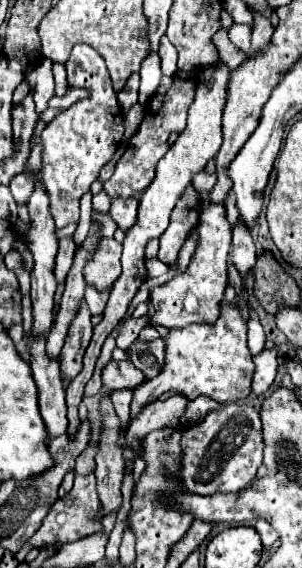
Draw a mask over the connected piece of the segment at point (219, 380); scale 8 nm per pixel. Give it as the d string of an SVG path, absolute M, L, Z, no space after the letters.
M239 300L221 302L221 314L213 324L191 324L169 330L165 338L165 366L155 378L143 382L133 392L129 423L147 402L157 400L165 392L185 394L189 400L203 394L219 404L245 400L251 394L251 376L253 360L247 348L247 324L243 320Z

